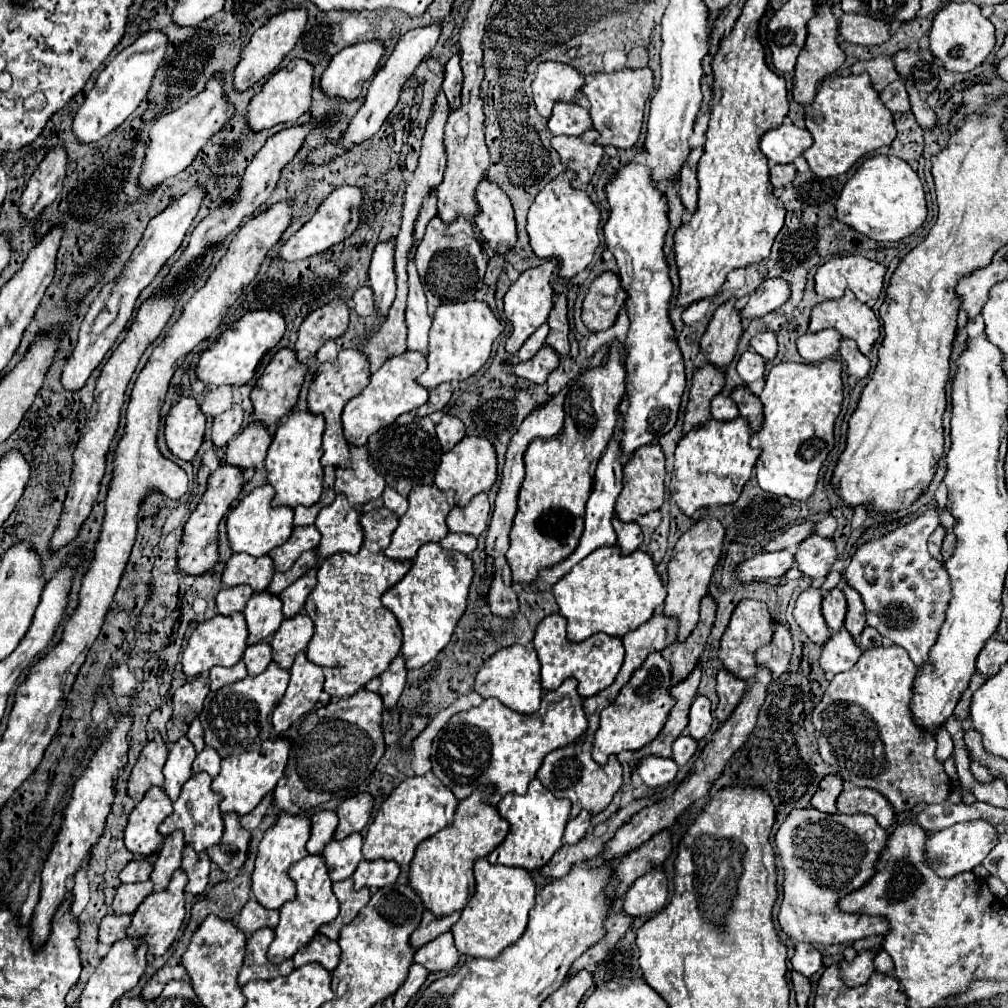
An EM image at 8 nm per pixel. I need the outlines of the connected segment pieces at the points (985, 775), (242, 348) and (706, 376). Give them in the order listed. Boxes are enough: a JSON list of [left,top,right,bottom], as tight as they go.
[[970,762,994,784],[196,310,286,386],[684,362,724,432]]

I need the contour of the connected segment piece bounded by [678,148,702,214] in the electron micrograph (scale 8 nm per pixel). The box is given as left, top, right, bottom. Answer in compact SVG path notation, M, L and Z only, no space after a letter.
M694 148L690 152L690 156L686 158L686 164L682 166L682 172L680 172L680 198L682 198L682 204L688 212L696 212L696 204L698 204L698 178L696 178L696 166L698 166L698 160L702 156L702 148Z

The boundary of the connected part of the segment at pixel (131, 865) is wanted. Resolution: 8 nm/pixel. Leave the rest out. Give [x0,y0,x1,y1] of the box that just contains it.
[120,856,152,884]

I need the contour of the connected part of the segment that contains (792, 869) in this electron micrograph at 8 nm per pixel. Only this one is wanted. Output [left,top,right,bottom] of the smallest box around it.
[776,806,888,944]

